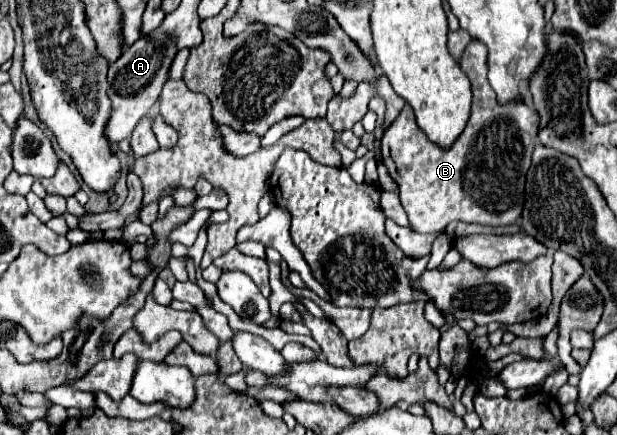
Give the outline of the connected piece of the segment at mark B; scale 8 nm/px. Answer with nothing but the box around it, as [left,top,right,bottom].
[381,40,539,234]

